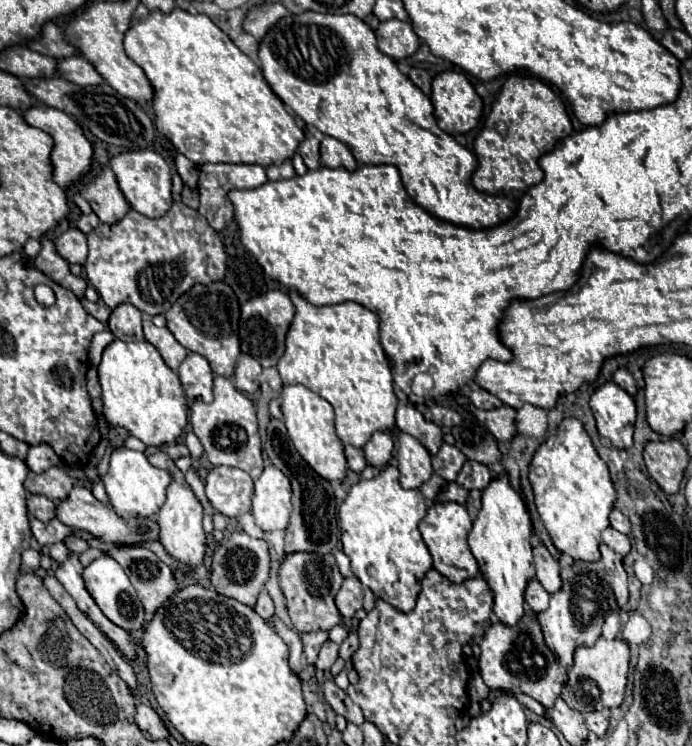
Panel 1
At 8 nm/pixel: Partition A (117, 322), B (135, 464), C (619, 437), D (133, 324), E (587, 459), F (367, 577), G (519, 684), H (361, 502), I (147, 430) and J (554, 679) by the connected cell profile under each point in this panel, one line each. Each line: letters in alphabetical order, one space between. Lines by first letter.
A D
B
C
E
F H
G J
I

